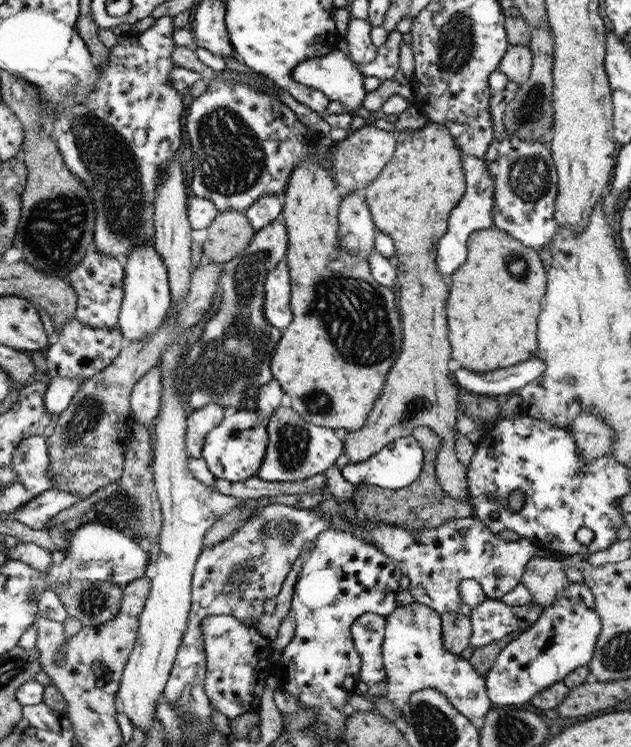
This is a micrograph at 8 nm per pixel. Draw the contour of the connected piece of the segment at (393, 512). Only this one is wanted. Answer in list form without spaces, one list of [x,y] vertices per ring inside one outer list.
[[[416,426],[412,435],[418,443],[420,443],[420,447],[422,447],[424,453],[422,473],[418,476],[418,478],[416,478],[416,481],[413,484],[406,486],[404,489],[384,489],[373,486],[356,486],[351,501],[357,508],[361,517],[365,517],[367,522],[370,523],[384,521],[384,523],[400,525],[400,527],[406,527],[406,529],[410,529],[410,531],[414,533],[414,531],[418,531],[418,529],[440,527],[440,525],[442,525],[444,521],[448,521],[448,519],[466,518],[472,516],[473,506],[468,501],[464,501],[464,499],[450,497],[450,495],[442,489],[442,486],[437,480],[436,460],[440,457],[440,435],[429,426]]]

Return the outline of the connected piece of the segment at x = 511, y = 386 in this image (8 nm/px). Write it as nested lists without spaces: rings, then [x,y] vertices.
[[[535,356],[522,364],[486,373],[474,373],[460,368],[453,376],[461,389],[477,395],[492,396],[526,387],[544,372],[544,360]]]

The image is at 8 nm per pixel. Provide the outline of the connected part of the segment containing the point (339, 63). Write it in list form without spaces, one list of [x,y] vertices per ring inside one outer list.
[[[336,48],[334,52],[330,52],[322,58],[308,58],[304,62],[300,62],[294,70],[294,78],[302,84],[321,90],[330,101],[338,100],[348,110],[348,114],[352,110],[360,108],[362,100],[366,98],[364,76],[360,74],[360,70],[352,62],[352,59],[346,56],[346,52],[342,52],[340,48]]]

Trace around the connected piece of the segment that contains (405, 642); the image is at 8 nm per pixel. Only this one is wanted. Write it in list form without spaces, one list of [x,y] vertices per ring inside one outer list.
[[[415,601],[398,605],[385,618],[382,643],[382,658],[386,670],[384,696],[395,703],[405,704],[414,692],[424,688],[436,688],[460,714],[468,717],[479,729],[486,714],[494,707],[488,698],[485,677],[476,672],[469,660],[444,648],[440,616],[429,606]]]

